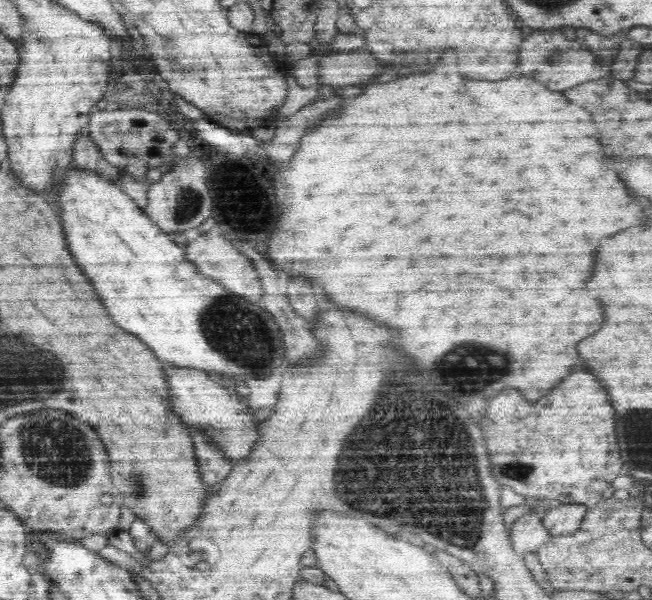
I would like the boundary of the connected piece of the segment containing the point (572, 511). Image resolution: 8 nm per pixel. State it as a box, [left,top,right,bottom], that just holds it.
[543,503,590,536]

